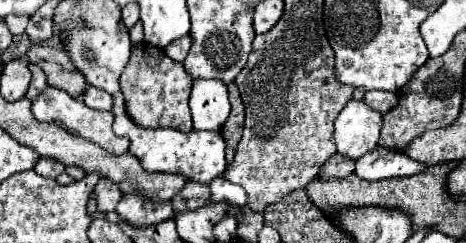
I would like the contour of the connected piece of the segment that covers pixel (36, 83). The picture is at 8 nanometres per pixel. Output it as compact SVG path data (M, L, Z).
M30 64L30 70L32 70L32 82L30 82L30 88L28 88L28 92L26 92L26 98L28 100L34 100L40 92L44 92L46 90L46 76L44 76L44 72L38 68L38 66L32 66Z

